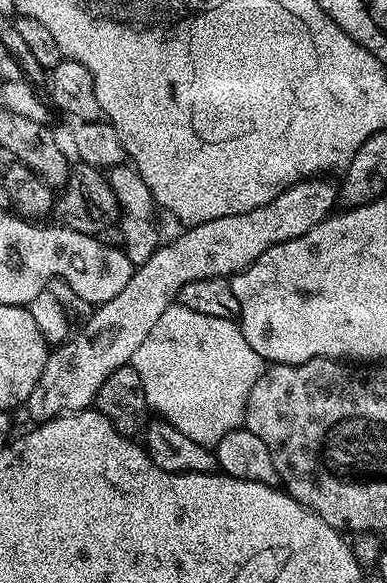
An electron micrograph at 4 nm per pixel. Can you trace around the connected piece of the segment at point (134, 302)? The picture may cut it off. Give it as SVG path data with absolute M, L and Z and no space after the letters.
M322 179L298 181L264 207L189 226L182 231L186 233L172 238L167 245L166 242L159 244L158 250L135 268L124 291L120 291L116 299L108 299L97 306L86 326L61 342L55 348L58 350L47 356L44 375L40 375L40 383L36 383L24 406L25 412L30 412L31 422L51 421L91 408L104 379L108 379L112 371L133 362L136 347L148 339L148 331L156 327L156 319L160 319L160 315L177 302L178 292L184 283L209 277L229 278L260 259L268 247L288 239L300 239L300 235L312 231L312 227L335 212L338 185L318 180Z

